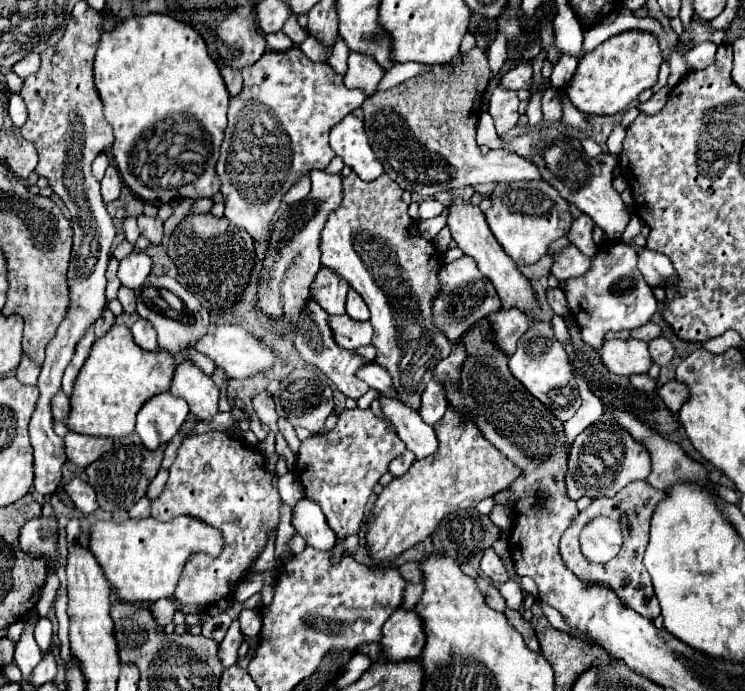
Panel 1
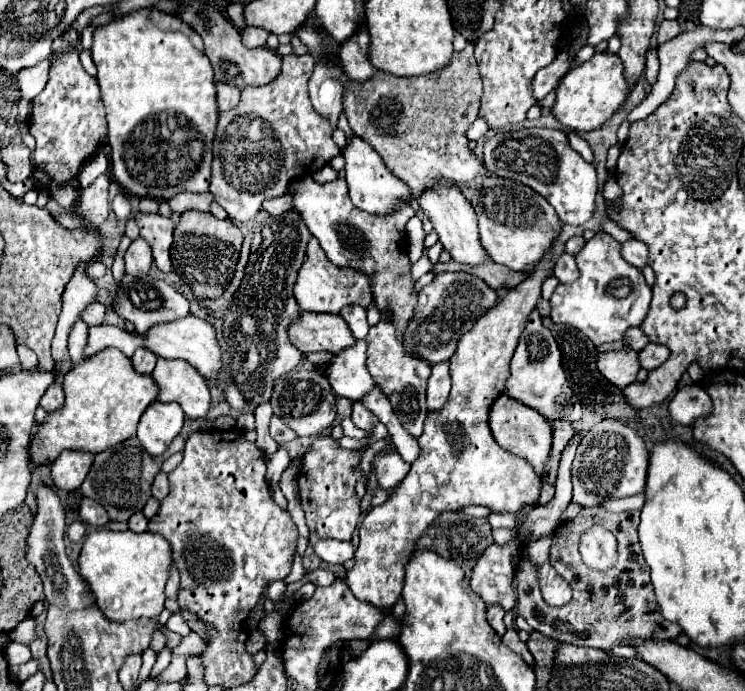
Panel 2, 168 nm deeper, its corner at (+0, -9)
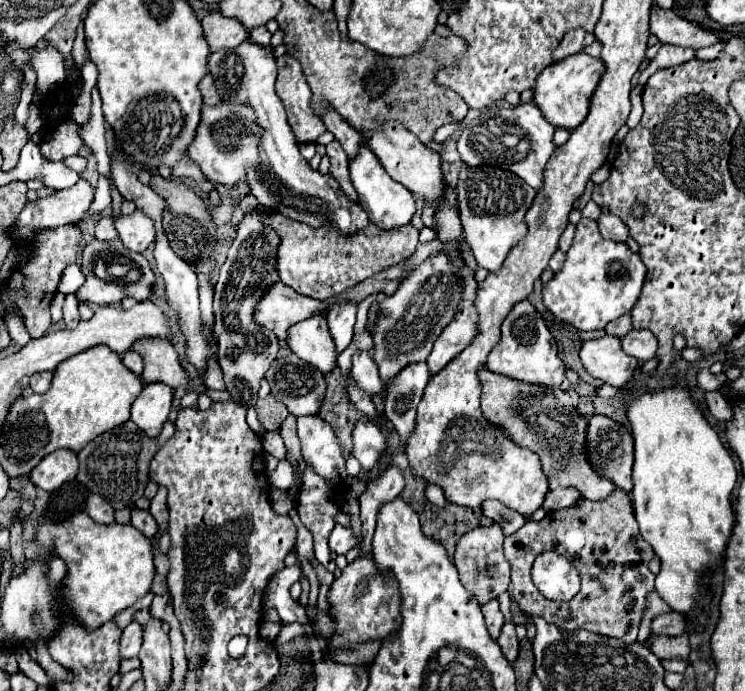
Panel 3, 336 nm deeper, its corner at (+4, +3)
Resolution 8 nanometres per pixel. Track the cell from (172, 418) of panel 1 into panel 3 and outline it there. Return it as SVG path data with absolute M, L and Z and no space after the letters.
M146 384L140 396L132 404L132 422L146 432L146 436L156 438L162 432L164 422L172 410L174 392L166 384Z

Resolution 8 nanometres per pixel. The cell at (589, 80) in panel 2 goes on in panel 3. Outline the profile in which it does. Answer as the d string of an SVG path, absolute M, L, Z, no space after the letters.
M586 52L554 62L538 76L534 88L534 102L542 110L544 118L550 120L550 124L554 124L556 128L574 130L578 124L582 124L582 120L588 114L590 96L594 94L594 88L598 88L598 80L602 80L602 72L606 72L606 64L602 64L602 58L594 58Z

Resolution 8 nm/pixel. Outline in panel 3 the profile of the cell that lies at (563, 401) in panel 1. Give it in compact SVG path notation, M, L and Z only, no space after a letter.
M522 300L520 304L516 304L510 316L506 316L506 320L502 322L502 342L490 352L486 366L492 372L498 372L502 376L510 376L514 380L522 380L528 384L562 388L562 390L570 388L570 382L564 376L564 362L558 358L558 348L554 344L554 338L546 328L544 318L528 300Z

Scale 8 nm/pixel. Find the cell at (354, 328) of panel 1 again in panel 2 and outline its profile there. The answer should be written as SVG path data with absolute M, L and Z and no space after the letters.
M300 312L288 326L290 342L302 352L340 352L352 346L356 340L338 314Z

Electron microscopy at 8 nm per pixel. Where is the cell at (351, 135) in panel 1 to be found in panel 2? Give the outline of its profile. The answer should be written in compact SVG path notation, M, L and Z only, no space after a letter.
M358 136L352 138L352 142L346 144L346 148L342 150L344 158L346 158L346 182L348 182L348 194L354 206L358 206L364 212L376 214L376 216L388 216L394 214L398 210L398 206L402 202L410 202L412 194L410 188L396 178L386 164L382 164L382 158L374 152L374 148L370 148L370 144L366 144L364 140L358 140Z

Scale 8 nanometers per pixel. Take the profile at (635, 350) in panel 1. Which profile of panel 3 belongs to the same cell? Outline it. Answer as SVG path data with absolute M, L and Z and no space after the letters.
M616 336L584 342L580 360L590 376L612 386L624 386L628 380L632 380L636 368L640 366L638 360L622 352L620 338Z

